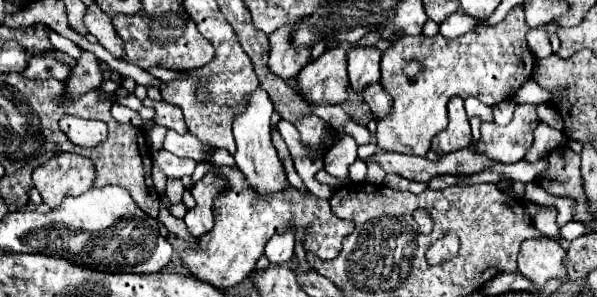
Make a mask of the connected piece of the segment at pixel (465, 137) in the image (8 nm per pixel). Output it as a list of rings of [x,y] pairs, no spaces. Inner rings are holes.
[[[460,97],[450,99],[448,117],[450,117],[448,127],[432,139],[432,151],[438,155],[446,155],[446,153],[464,149],[472,143],[470,123],[468,123],[468,117],[464,111],[464,101]]]

